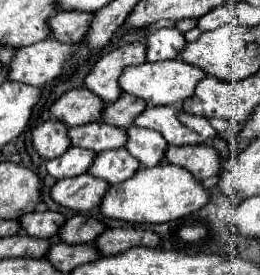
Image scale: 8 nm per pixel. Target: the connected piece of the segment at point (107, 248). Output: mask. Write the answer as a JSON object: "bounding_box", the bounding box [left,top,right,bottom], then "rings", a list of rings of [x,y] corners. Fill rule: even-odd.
{"bounding_box":[94,227,158,255],"rings":[[[118,227],[118,229],[106,229],[98,239],[94,241],[94,247],[100,255],[118,255],[132,247],[156,247],[158,235],[144,229],[132,229],[132,227]]]}

